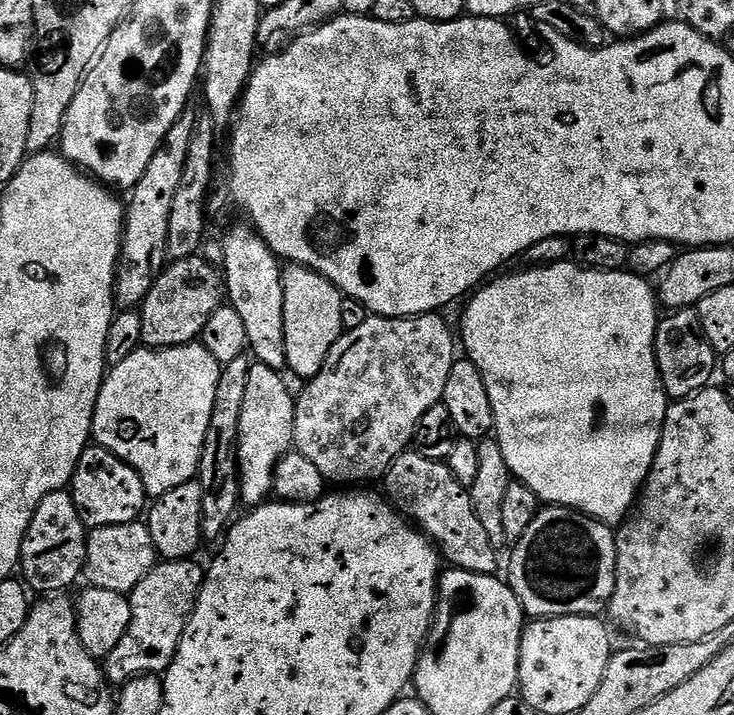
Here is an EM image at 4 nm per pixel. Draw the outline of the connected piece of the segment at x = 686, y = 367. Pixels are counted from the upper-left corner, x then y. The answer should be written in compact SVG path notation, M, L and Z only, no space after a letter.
M677 308L667 315L656 325L656 365L665 394L675 402L713 383L712 375L718 372L718 354L710 346L695 308Z

